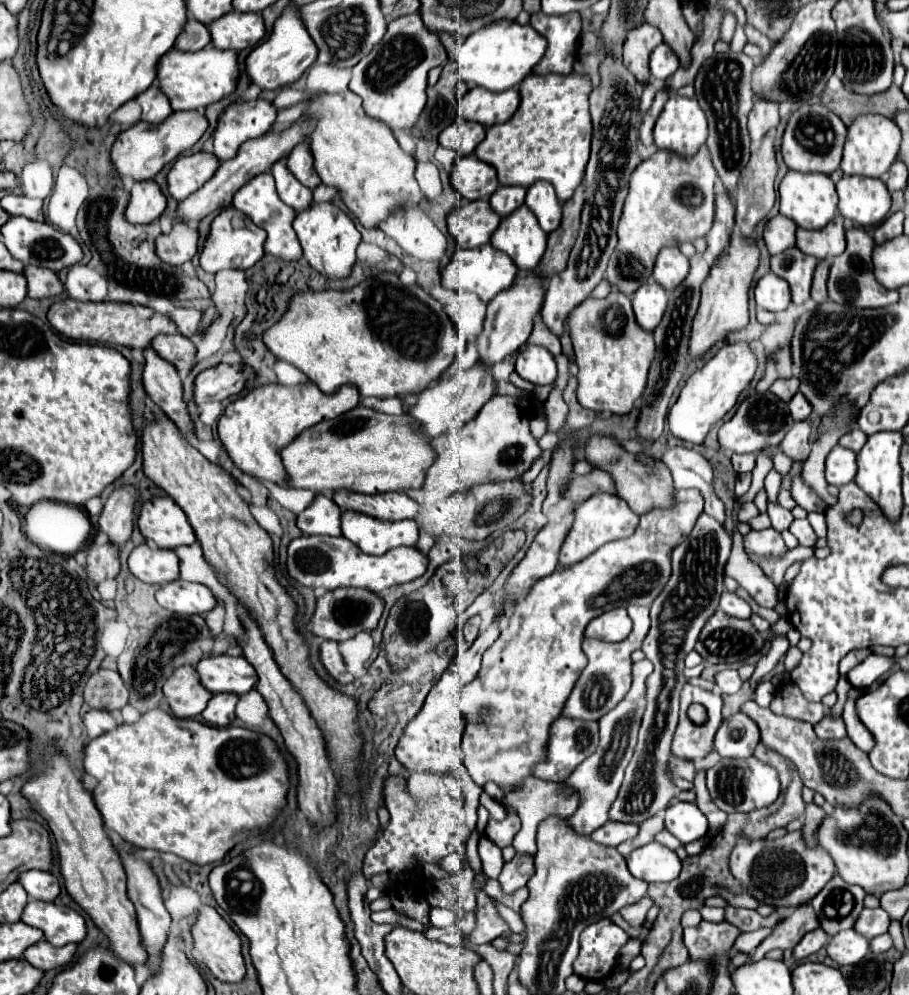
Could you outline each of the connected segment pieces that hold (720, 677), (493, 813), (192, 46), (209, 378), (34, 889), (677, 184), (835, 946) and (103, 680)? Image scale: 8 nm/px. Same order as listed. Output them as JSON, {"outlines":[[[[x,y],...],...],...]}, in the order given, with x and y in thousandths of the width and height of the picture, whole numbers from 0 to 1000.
{"outlines":[[[[796,673],[788,677],[788,689],[794,697],[810,697],[816,689],[816,683],[812,679],[812,673]]],[[[530,796],[530,800],[528,800],[528,808],[539,816],[539,822],[543,822],[543,824],[554,824],[557,822],[557,812],[554,812],[554,808],[550,808],[550,806],[546,806],[541,800],[537,800],[535,796]]],[[[207,20],[202,30],[198,32],[198,36],[191,42],[191,48],[200,50],[200,52],[218,52],[222,50],[227,44],[231,42],[231,34],[229,28],[222,22],[216,20]]],[[[240,366],[235,370],[229,370],[216,378],[213,384],[213,404],[227,406],[227,404],[242,404],[249,402],[251,398],[262,396],[271,382],[277,380],[279,374],[268,366]]],[[[29,874],[22,878],[20,886],[31,896],[31,901],[37,905],[55,907],[55,905],[62,905],[62,901],[66,898],[64,882],[48,874]]],[[[777,145],[759,159],[750,159],[737,151],[722,151],[713,161],[704,163],[693,179],[693,191],[680,225],[680,247],[671,257],[667,281],[680,293],[695,297],[717,277],[726,249],[744,247],[752,241],[752,235],[755,241],[772,239],[783,229],[788,183],[790,173],[785,171]]],[[[928,935],[913,943],[913,949],[909,955],[911,955],[911,961],[915,965],[920,965],[924,971],[942,969],[955,959],[955,955],[957,955],[955,947],[957,945],[950,943],[948,939],[944,939],[942,935]]],[[[106,673],[92,689],[92,706],[108,714],[132,714],[141,708],[141,693],[125,673]]]]}

